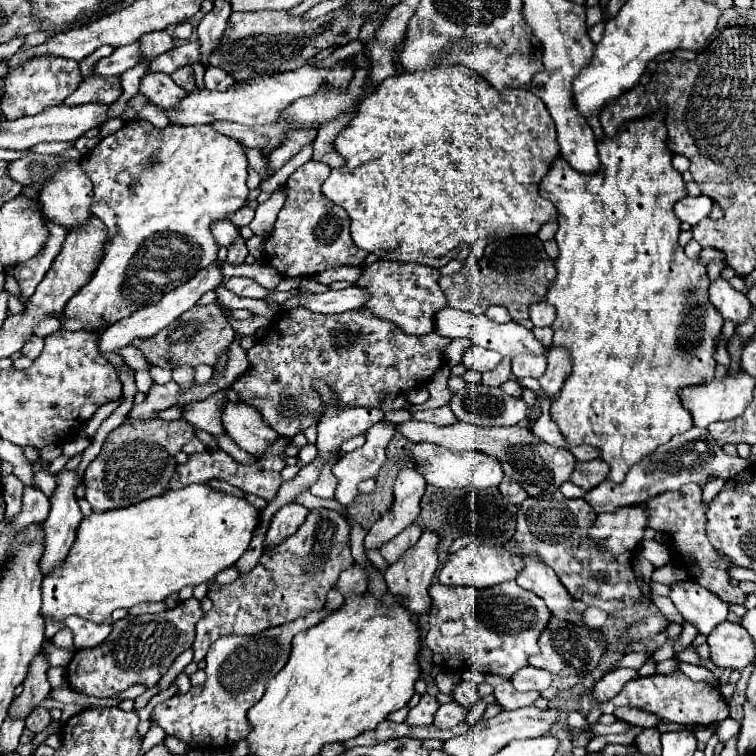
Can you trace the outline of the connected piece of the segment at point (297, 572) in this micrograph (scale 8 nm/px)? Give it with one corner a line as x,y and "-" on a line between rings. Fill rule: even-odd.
310,510
306,522
290,538
282,540
278,546
260,556
256,568
240,574
232,584
208,584
208,598
214,602
214,606
196,624
194,662
200,662
210,644
220,636
256,634
264,628
280,626
302,618
312,610
320,610
326,602
332,582
336,582
338,574
352,564
354,560
350,556
348,520
336,510

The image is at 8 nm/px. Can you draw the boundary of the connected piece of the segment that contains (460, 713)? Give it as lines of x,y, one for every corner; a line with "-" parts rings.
448,702
448,704
442,704
434,714
434,726
446,730
464,722
466,716
468,716
468,710
464,710
464,706
460,706
458,702

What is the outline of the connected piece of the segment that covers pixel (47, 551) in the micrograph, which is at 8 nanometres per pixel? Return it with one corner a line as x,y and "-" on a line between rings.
64,470
64,472
56,474
56,490
54,490
54,494
50,498
50,514
48,514
46,522
44,522
46,542
44,542
44,556
40,560
40,568
42,568
44,574
48,574
50,570
54,570
56,566
62,564
62,560
66,558
66,554
68,554
72,542
74,542
76,526
82,520
82,512
80,512
76,496
74,496
80,482
82,482
82,478
78,476
76,470

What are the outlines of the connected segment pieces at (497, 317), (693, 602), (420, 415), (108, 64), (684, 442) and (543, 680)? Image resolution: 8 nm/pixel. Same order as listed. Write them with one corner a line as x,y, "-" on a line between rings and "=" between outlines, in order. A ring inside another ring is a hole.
492,306
492,308
488,308
488,310
486,310
486,316
488,316
490,320
498,322
498,324
504,324
504,322
508,322
508,320
510,320
508,310
504,310
502,306
=
690,580
672,584
670,598
684,620
696,626
702,636
710,636
710,632
728,616
726,602
=
442,406
442,408
436,408
436,410
412,412
412,418
422,420
422,422
432,422
432,424
438,424
438,426
450,426
450,424
458,422
448,406
=
138,44
116,48
108,58
102,58
94,64
92,74
94,76
120,76
128,68
140,62
140,50
=
692,428
688,434
680,434
668,442
668,446
660,446
654,454
638,462
628,472
628,478
622,484
614,484
604,480
596,488
588,490
584,500
594,508
594,512
614,512
624,506
642,504
652,494
662,494
664,490
678,490
684,482
706,482
708,478
732,478
740,470
748,468
748,460
742,458
728,458
722,448
714,442
706,428
=
524,666
522,670
518,670
510,682
514,684
514,688
518,692
530,692
530,690
538,690
544,692
552,686
552,674
548,670
542,668
534,668
534,666

